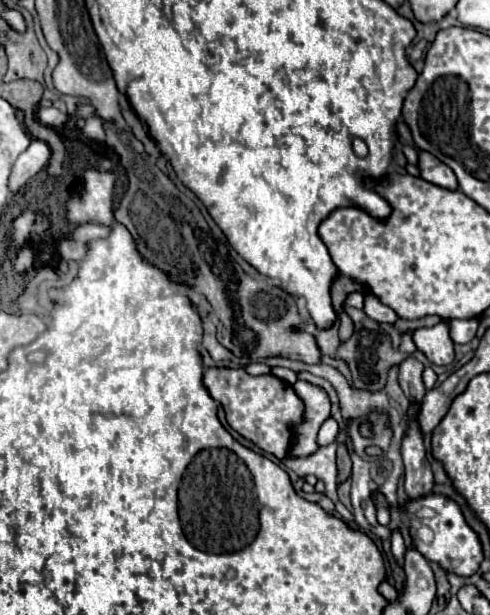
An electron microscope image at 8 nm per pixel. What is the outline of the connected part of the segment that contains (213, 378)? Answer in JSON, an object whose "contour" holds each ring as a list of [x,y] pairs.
{"contour":[[[207,368],[203,378],[211,396],[225,408],[227,422],[233,430],[237,430],[243,438],[257,444],[261,450],[273,454],[275,458],[285,458],[291,448],[291,428],[303,416],[303,402],[295,394],[293,386],[275,378],[273,374],[267,376],[249,376],[243,368],[229,370],[229,368]]]}

